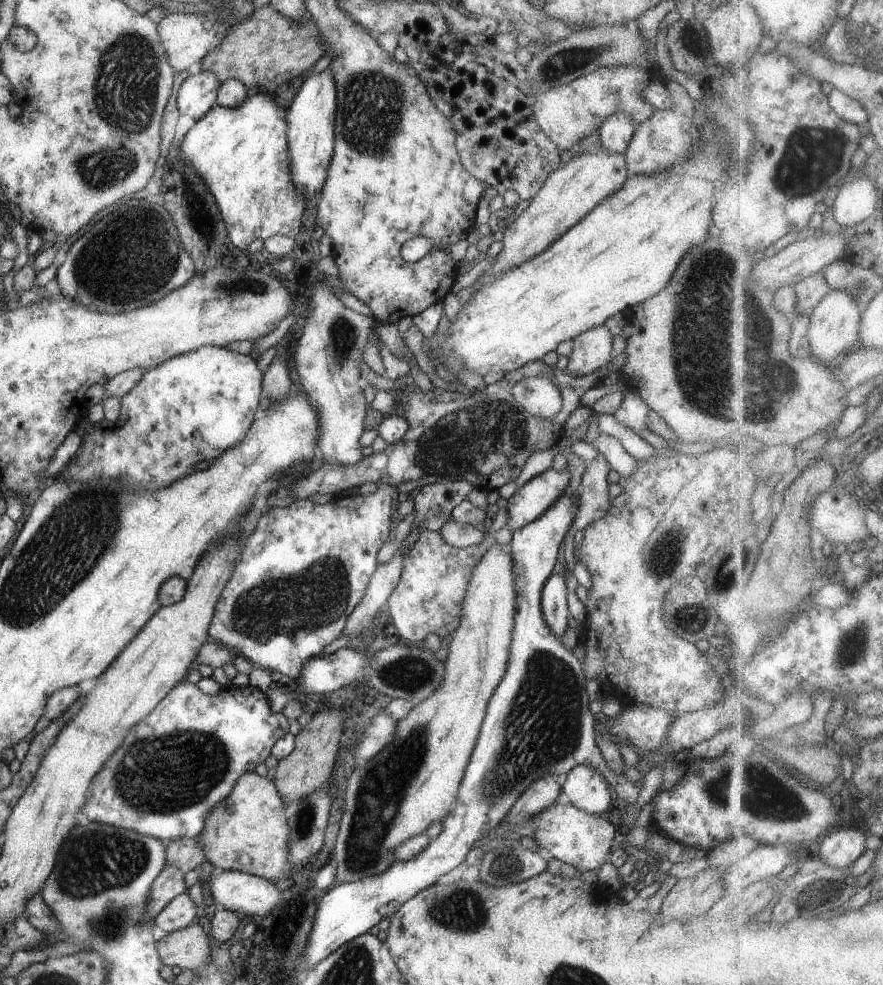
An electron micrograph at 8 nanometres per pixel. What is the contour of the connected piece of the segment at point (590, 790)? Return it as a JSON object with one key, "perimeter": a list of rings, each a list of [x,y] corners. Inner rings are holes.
{"perimeter":[[[584,765],[567,772],[561,792],[564,799],[591,815],[606,816],[617,803],[605,776]]]}

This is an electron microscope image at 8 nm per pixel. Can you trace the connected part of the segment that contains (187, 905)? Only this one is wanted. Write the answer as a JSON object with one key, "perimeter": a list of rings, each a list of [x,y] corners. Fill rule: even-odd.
{"perimeter":[[[188,892],[173,898],[154,918],[154,923],[168,934],[177,931],[194,919],[197,908]]]}

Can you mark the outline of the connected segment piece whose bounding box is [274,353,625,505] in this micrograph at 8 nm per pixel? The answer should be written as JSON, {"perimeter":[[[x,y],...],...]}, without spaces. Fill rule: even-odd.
{"perimeter":[[[619,354],[602,369],[595,370],[594,373],[582,375],[581,377],[573,377],[564,369],[559,370],[555,367],[546,365],[542,360],[526,363],[516,370],[507,372],[502,379],[495,384],[489,384],[484,387],[484,390],[471,392],[472,394],[457,393],[445,389],[434,387],[433,390],[422,392],[420,387],[416,385],[410,372],[404,377],[400,378],[405,384],[405,390],[400,390],[399,393],[391,392],[398,404],[399,412],[404,415],[409,422],[406,434],[398,442],[389,444],[385,450],[381,452],[372,453],[368,457],[362,457],[356,464],[343,465],[340,463],[324,463],[309,475],[302,477],[290,490],[288,494],[281,498],[274,505],[285,505],[292,502],[292,500],[306,499],[310,495],[316,494],[336,494],[336,492],[344,492],[350,488],[358,488],[366,482],[374,482],[385,484],[393,487],[393,484],[398,484],[394,489],[398,492],[412,492],[416,488],[422,488],[426,484],[435,485],[436,483],[447,483],[450,480],[462,479],[468,481],[475,488],[480,488],[484,491],[499,489],[506,483],[511,483],[520,474],[523,464],[538,451],[545,451],[552,448],[554,445],[562,443],[565,439],[563,434],[563,424],[566,419],[576,410],[578,406],[582,405],[579,400],[580,396],[584,394],[589,388],[598,385],[608,372],[620,372],[625,363],[625,354]],[[526,377],[540,377],[553,382],[559,389],[562,395],[561,411],[549,421],[548,419],[538,419],[533,417],[528,412],[524,412],[518,407],[514,400],[511,388],[519,380]]]}

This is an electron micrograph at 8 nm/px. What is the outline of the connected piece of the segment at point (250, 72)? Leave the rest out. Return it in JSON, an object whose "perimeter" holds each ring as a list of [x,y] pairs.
{"perimeter":[[[268,5],[257,7],[247,19],[236,21],[225,32],[220,44],[204,55],[201,60],[201,70],[214,73],[220,84],[234,78],[242,82],[246,87],[248,98],[252,98],[255,94],[274,97],[276,88],[280,84],[301,76],[305,70],[311,70],[316,61],[324,56],[325,44],[319,40],[314,26],[310,17],[305,17],[302,21],[293,21]]]}

